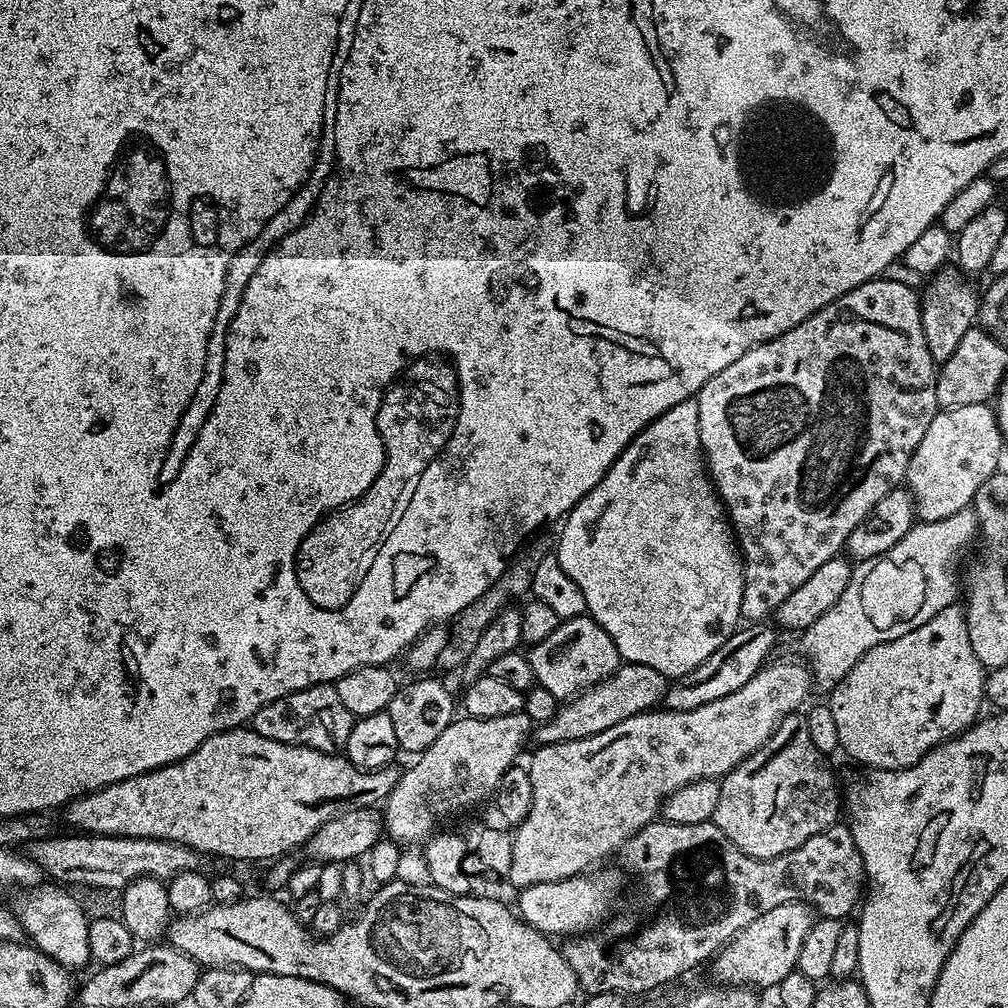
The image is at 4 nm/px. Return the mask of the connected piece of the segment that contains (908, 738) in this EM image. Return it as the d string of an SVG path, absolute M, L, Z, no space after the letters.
M954 603L938 610L918 630L866 650L850 674L827 693L828 712L845 754L864 764L860 766L909 768L930 749L976 723L980 707L986 704L985 675L986 669L970 647L963 607Z

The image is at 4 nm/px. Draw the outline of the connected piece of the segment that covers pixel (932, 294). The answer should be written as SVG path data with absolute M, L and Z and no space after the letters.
M944 266L927 281L920 296L922 334L926 334L926 350L930 350L930 358L937 365L946 363L950 354L958 350L958 342L962 342L966 330L977 323L980 315L981 293L978 288L976 292L975 286L968 280L971 279L955 267Z

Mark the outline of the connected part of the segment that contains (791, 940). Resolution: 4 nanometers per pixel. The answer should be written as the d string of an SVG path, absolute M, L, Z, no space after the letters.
M799 900L784 902L766 910L759 918L754 918L746 930L742 930L729 944L724 945L711 961L712 976L720 986L747 986L753 990L760 988L775 989L786 978L786 974L796 971L798 954L802 942L810 934L814 923L813 909Z

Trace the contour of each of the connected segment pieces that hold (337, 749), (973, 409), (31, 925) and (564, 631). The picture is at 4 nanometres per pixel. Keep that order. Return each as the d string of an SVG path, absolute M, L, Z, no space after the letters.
M335 683L315 684L262 706L262 710L252 716L250 728L262 734L262 738L274 738L274 742L340 754L347 746L353 721L350 710L346 710L346 706L342 706L342 701L338 699Z
M986 403L940 408L930 422L904 475L906 487L916 504L916 515L921 521L950 518L950 514L958 514L958 510L969 507L982 482L989 480L1001 467L1004 436L992 407L991 403Z
M58 886L36 887L21 891L24 893L14 903L16 921L20 923L21 933L27 937L32 947L61 964L63 968L75 970L89 967L92 958L88 934L89 915L84 914L79 902L67 893L67 889Z
M587 614L562 620L554 634L531 645L526 655L534 670L536 684L554 694L559 702L571 700L590 686L602 682L614 674L622 662L618 646L614 646L614 638L610 638L610 634L606 634L606 630L602 630L602 626L598 626L598 622Z

